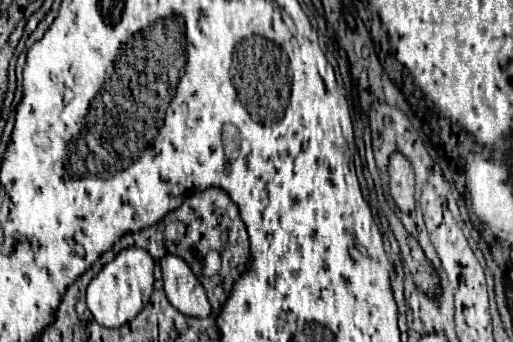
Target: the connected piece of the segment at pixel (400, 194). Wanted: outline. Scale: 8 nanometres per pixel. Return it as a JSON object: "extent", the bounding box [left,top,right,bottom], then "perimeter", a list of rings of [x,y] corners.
{"extent":[389,154,415,212],"perimeter":[[[391,154],[389,160],[389,186],[391,186],[391,196],[395,204],[399,206],[401,212],[411,212],[415,208],[415,198],[413,198],[413,170],[409,166],[409,160],[403,154]]]}

